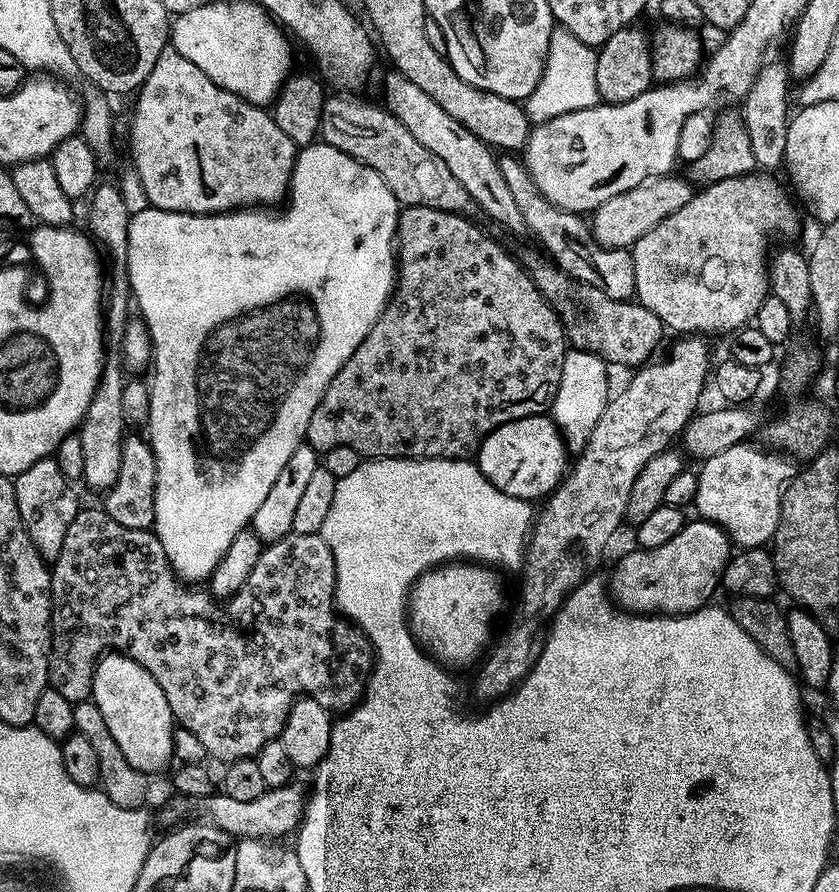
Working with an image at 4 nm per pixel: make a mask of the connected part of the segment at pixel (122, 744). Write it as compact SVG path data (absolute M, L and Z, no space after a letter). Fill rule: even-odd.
M108 650L96 662L96 670L92 674L92 691L90 699L102 710L102 718L106 718L106 730L118 742L118 750L126 754L126 762L134 766L139 772L153 774L160 772L168 763L173 763L172 754L172 719L170 702L162 692L162 686L155 681L148 669L144 669L134 658L121 651Z

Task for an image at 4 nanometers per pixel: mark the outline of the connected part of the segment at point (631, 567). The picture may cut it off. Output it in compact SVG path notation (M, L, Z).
M703 518L695 519L689 519L684 529L674 534L674 538L670 538L670 542L664 543L663 546L637 547L636 552L626 553L617 562L616 569L612 572L612 584L610 580L610 592L619 607L637 614L683 616L685 612L697 612L711 601L708 599L715 594L716 587L721 587L724 568L730 559L730 541L718 525Z

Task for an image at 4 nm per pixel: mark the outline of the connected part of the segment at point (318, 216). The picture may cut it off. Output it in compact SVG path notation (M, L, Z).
M313 142L299 149L296 157L296 169L292 171L292 183L286 197L287 204L288 209L285 212L276 212L280 210L233 210L231 212L215 212L214 214L171 212L170 210L162 210L161 208L150 206L146 210L131 216L128 221L128 286L134 293L135 307L136 304L140 307L141 313L139 312L139 315L144 323L147 324L153 349L150 366L152 380L150 379L150 387L148 389L150 410L148 411L146 421L146 429L148 428L146 439L152 445L152 453L156 455L156 497L154 498L154 518L156 523L154 531L166 550L166 558L171 562L172 568L176 571L177 576L185 582L207 581L211 577L214 566L218 566L222 554L226 554L226 546L230 546L230 542L234 542L234 534L238 534L243 528L251 525L254 518L254 510L258 510L259 504L266 499L266 494L270 491L270 486L274 486L282 466L286 466L290 454L294 454L294 450L298 450L298 446L305 443L308 427L310 426L310 418L314 414L318 402L322 402L330 382L338 374L338 370L342 370L342 366L346 366L346 362L354 354L354 350L358 350L358 346L366 338L366 334L370 334L370 330L376 325L380 315L383 314L384 307L388 305L388 301L391 300L392 293L396 287L398 279L398 229L402 205L399 200L394 198L390 186L386 186L384 179L374 170L370 170L365 164L358 162L353 156L348 156L334 146L323 142Z

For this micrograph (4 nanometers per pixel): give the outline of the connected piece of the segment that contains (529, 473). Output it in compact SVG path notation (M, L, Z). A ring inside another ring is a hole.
M544 414L498 426L479 446L480 472L495 488L519 500L536 502L547 497L555 492L558 483L557 477L552 477L551 432L554 432L553 425Z

